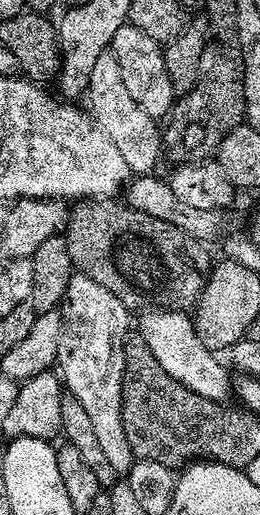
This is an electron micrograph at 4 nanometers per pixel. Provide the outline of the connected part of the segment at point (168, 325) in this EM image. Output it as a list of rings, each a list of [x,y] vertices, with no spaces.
[[[177,309],[146,311],[137,318],[140,338],[148,343],[148,351],[156,355],[160,367],[176,379],[176,383],[184,383],[188,391],[196,391],[196,395],[204,395],[204,399],[229,402],[232,397],[232,373],[225,364],[218,362],[219,354],[215,350],[204,347],[194,330],[194,322],[185,312]]]

